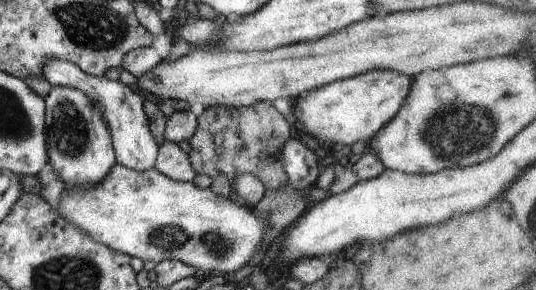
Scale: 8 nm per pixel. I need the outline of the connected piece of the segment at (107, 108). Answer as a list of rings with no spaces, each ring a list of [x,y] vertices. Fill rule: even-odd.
[[[50,59],[42,63],[41,68],[41,76],[50,86],[66,85],[81,90],[93,100],[109,130],[116,163],[135,171],[145,171],[155,165],[158,146],[148,129],[148,118],[142,109],[143,100],[137,93],[120,81],[87,75],[76,65],[62,59]]]

